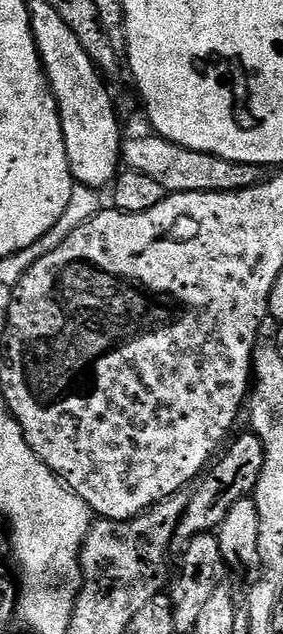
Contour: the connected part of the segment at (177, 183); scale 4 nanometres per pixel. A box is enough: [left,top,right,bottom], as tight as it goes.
[122,137,260,194]

